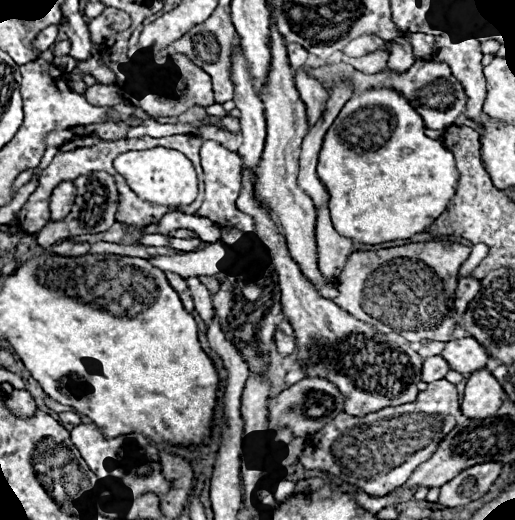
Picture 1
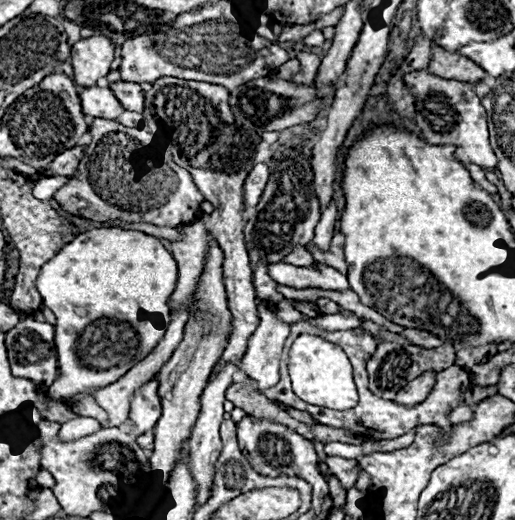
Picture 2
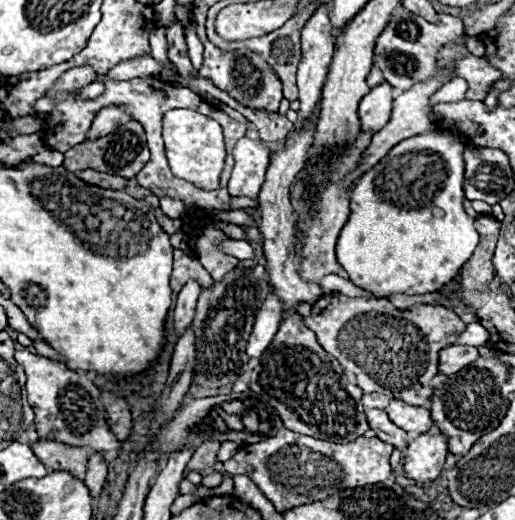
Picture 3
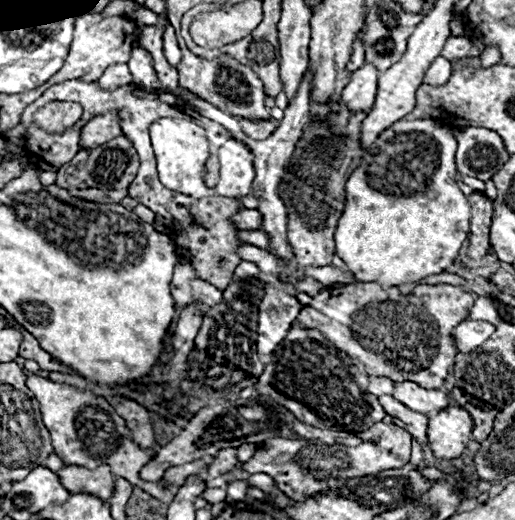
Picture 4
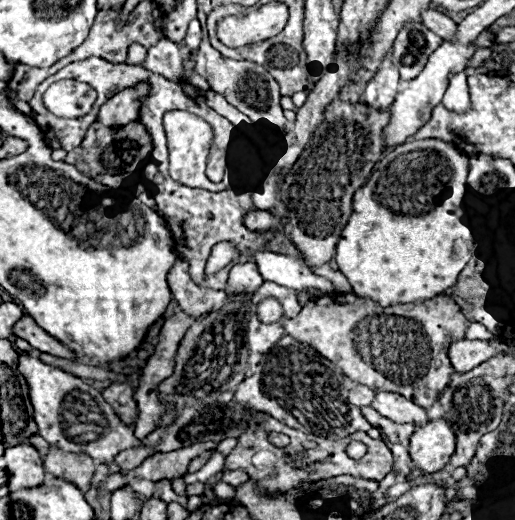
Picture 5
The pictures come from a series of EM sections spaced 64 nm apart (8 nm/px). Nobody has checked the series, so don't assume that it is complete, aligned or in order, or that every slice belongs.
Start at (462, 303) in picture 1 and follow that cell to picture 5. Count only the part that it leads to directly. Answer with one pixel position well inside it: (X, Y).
(465, 355)

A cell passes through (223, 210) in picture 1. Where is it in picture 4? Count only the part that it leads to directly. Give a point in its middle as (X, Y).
(236, 162)

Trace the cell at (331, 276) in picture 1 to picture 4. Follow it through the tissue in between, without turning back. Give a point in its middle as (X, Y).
(313, 188)

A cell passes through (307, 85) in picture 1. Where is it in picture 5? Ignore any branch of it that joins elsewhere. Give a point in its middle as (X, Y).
(380, 94)

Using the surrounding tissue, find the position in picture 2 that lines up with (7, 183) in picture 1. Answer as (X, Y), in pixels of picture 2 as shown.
(465, 419)

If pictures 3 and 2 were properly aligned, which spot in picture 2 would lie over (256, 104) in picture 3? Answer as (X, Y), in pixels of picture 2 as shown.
(261, 416)

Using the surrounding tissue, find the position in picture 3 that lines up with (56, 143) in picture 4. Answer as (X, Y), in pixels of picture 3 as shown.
(69, 123)

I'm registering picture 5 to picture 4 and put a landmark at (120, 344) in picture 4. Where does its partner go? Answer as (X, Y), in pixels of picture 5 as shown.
(112, 329)

